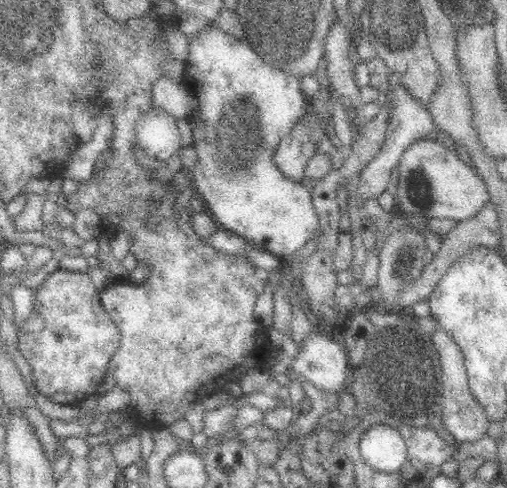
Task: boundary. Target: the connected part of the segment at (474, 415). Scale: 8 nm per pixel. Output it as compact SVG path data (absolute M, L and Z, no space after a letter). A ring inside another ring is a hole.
M442 328L432 334L432 343L438 350L440 360L440 372L443 386L440 392L442 410L441 423L443 428L451 433L451 436L459 443L475 442L487 435L488 418L484 408L481 406L468 385L464 356L459 345Z

